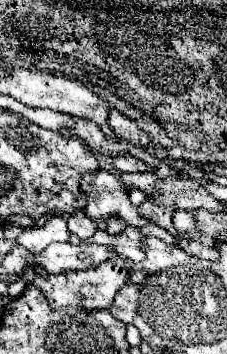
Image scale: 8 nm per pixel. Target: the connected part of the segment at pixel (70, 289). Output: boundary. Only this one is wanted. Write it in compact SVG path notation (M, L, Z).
M112 257L110 263L102 263L102 267L94 267L94 271L70 271L66 275L48 275L46 279L42 277L34 277L34 285L38 285L46 299L50 301L52 309L62 309L68 305L78 305L82 309L110 309L114 303L114 295L118 289L122 289L126 285L128 279L128 269L124 265L124 261L120 257Z

